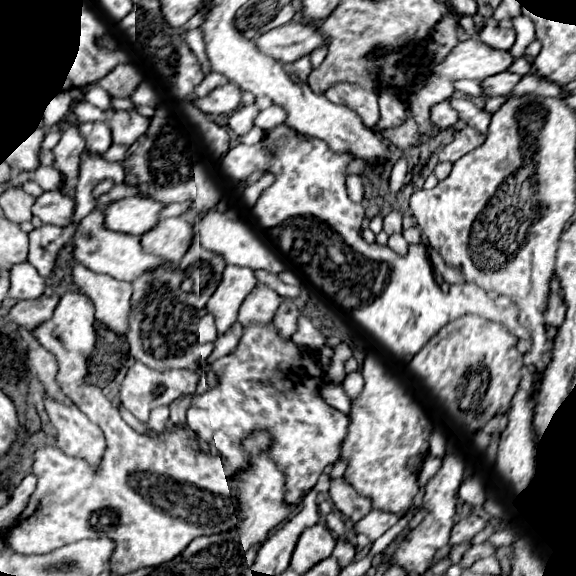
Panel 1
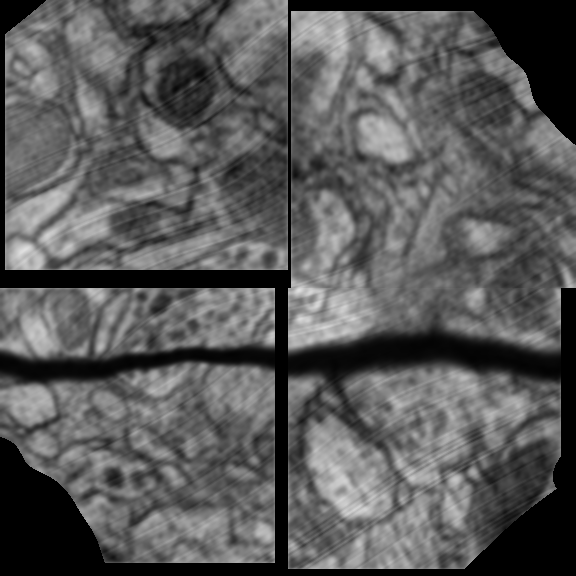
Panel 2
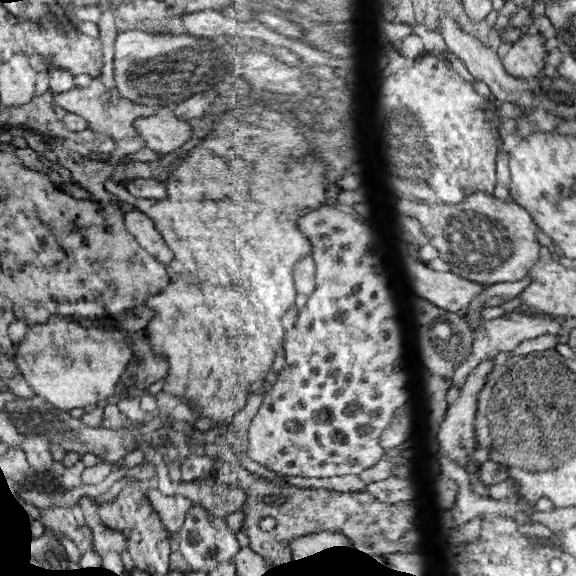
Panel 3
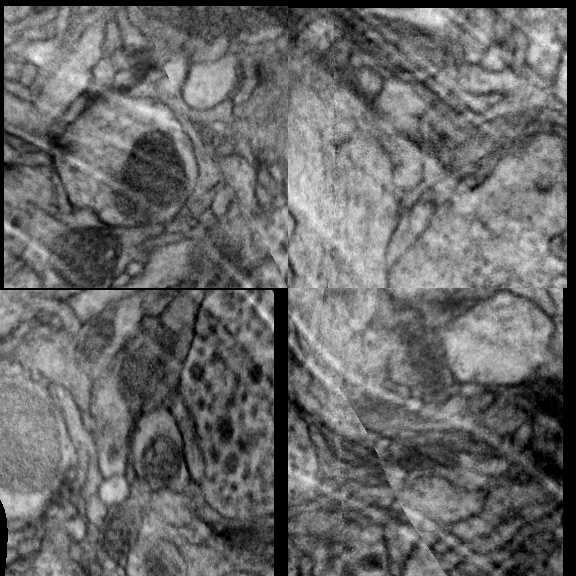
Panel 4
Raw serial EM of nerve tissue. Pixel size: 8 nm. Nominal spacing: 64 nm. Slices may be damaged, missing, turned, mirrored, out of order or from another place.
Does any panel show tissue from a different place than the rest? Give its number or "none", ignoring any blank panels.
1

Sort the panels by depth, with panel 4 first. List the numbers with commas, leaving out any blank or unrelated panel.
4, 3, 2

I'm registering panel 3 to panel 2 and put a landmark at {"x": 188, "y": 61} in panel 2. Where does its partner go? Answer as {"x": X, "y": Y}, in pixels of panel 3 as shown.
{"x": 491, "y": 226}

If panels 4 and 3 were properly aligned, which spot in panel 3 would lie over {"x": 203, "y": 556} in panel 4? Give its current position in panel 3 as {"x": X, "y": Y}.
{"x": 367, "y": 514}

